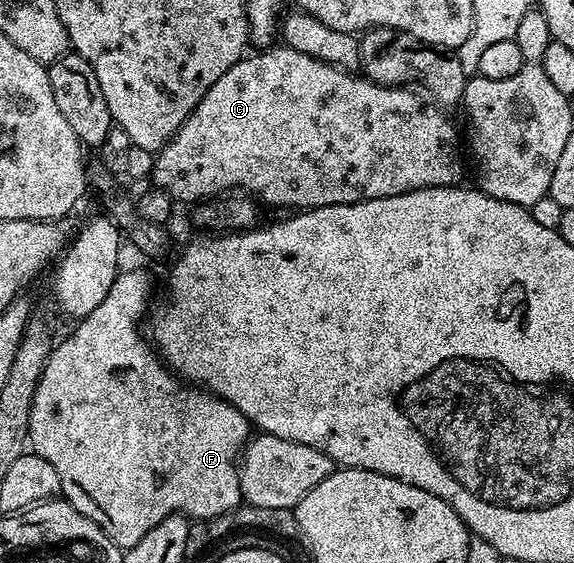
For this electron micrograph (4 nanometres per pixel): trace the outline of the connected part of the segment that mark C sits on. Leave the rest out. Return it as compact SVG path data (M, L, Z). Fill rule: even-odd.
M275 44L261 52L254 52L244 56L196 104L196 108L184 120L182 127L171 136L170 141L157 151L152 158L152 170L154 166L153 185L157 189L168 192L175 203L190 202L197 204L203 200L209 200L227 192L245 192L253 196L263 207L266 206L291 206L291 211L301 212L315 210L321 206L339 206L340 204L356 204L364 200L376 200L388 196L400 196L404 192L412 192L429 186L457 186L462 179L462 150L458 147L458 130L445 118L443 111L437 105L429 101L422 102L421 93L413 94L413 89L399 88L397 86L381 86L371 82L365 76L357 73L341 70L327 62L316 60L312 56L304 56L304 52L296 52L291 46Z

